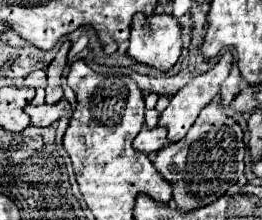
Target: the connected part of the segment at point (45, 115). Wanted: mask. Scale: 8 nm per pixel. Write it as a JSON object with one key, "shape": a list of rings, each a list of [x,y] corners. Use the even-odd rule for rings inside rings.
{"shape":[[[62,99],[54,105],[40,105],[40,107],[28,105],[24,111],[26,111],[26,115],[30,115],[32,125],[48,127],[48,125],[52,125],[54,121],[58,121],[60,117],[64,117],[70,111],[70,103],[66,99]]]}

